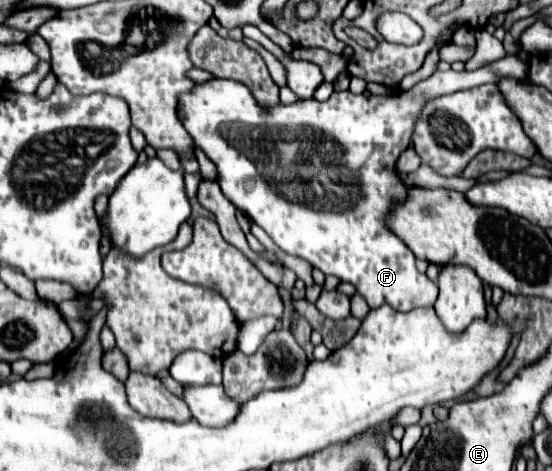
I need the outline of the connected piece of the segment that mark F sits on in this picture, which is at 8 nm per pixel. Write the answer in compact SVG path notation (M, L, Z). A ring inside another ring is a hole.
M507 55L499 61L493 61L481 69L475 71L465 71L465 73L457 73L457 71L437 71L433 77L421 81L419 85L415 85L413 89L405 91L403 95L385 95L385 97L375 97L375 95L353 95L349 91L341 91L341 93L333 93L327 101L319 103L315 99L309 101L299 101L293 105L277 105L273 109L263 109L255 103L253 95L249 93L247 87L243 87L243 83L233 81L233 79L209 79L205 83L195 83L193 91L181 93L177 97L177 115L185 127L185 131L191 135L195 147L201 147L201 151L217 165L219 171L219 187L225 193L225 197L229 197L229 201L243 211L253 223L257 223L283 251L297 255L305 261L309 261L313 267L321 269L325 275L337 275L341 281L349 281L357 287L357 293L365 297L367 305L371 309L381 307L383 303L389 303L393 309L397 311L411 311L415 307L433 307L435 299L437 299L437 285L423 273L417 271L415 267L415 255L413 251L409 251L409 247L397 237L393 235L387 227L385 227L385 215L389 209L393 209L393 203L399 203L405 199L405 185L399 181L397 173L395 173L395 161L397 157L409 147L411 141L411 133L413 133L413 125L415 119L421 111L421 107L425 105L427 99L433 99L437 95L445 95L445 93L453 93L453 91L461 91L461 89L471 89L483 83L497 83L499 77L517 77L517 79L527 79L527 63L519 61L515 55ZM233 123L273 123L277 127L311 127L311 129L319 129L325 135L333 137L345 151L353 151L353 153L361 153L367 161L359 167L359 185L361 185L361 195L357 197L357 201L353 203L351 209L345 211L315 211L299 201L289 201L283 195L275 193L267 181L259 179L255 173L255 165L241 155L235 147L231 147L229 139L223 137L223 127L229 127Z

